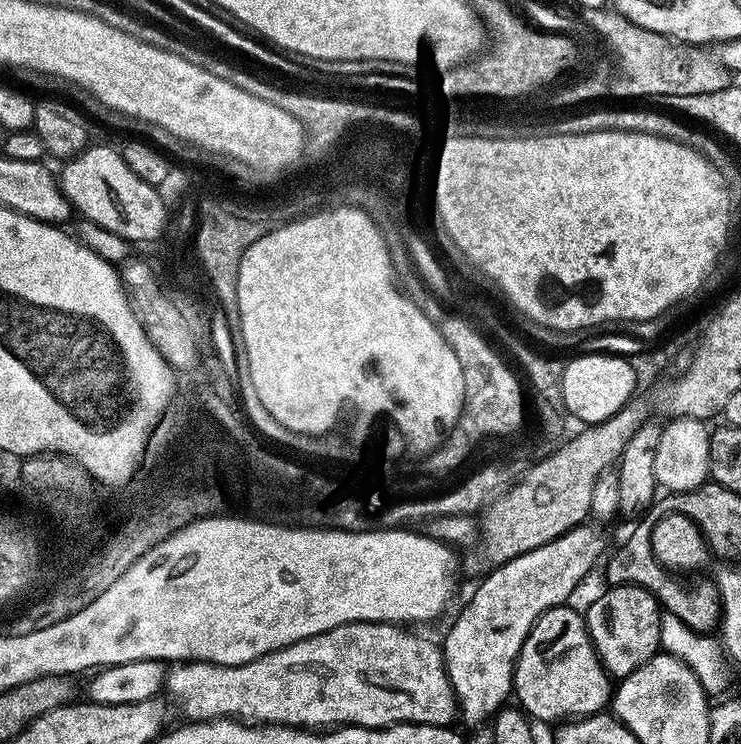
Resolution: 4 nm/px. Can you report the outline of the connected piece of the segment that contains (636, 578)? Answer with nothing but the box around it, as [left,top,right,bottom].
[608,506,721,634]

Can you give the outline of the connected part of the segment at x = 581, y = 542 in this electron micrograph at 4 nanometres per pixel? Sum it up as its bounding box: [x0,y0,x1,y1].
[442,522,605,728]

